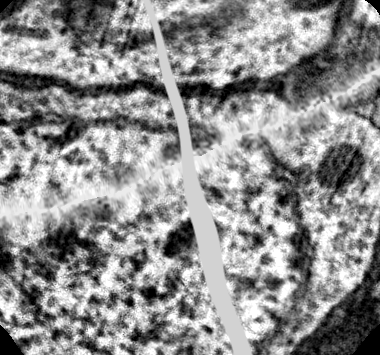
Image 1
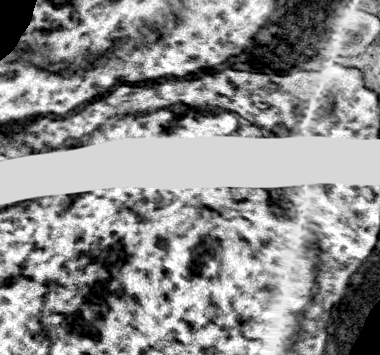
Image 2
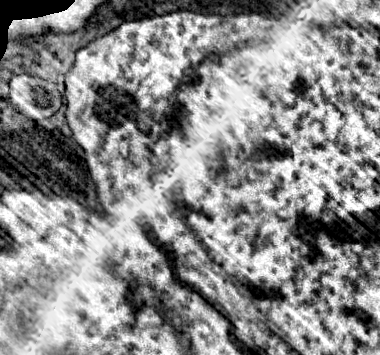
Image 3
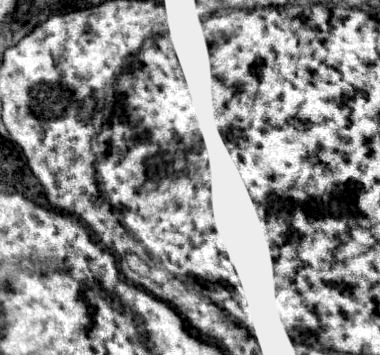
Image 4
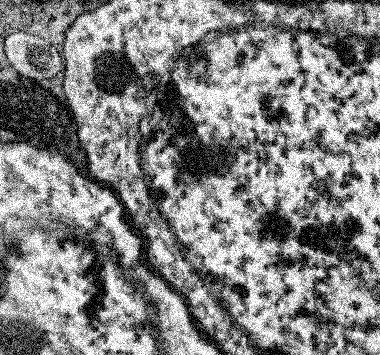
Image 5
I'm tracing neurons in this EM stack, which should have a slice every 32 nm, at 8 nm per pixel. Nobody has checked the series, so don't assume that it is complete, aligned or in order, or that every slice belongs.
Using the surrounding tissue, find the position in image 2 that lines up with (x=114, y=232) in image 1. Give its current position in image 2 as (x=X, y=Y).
(x=140, y=270)

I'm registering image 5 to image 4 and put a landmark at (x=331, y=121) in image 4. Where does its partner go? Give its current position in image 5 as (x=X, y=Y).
(x=345, y=154)

